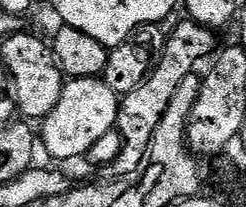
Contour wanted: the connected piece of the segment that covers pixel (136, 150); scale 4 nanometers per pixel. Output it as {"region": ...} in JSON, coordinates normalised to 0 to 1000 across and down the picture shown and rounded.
{"region":[[[744,97],[707,150],[699,140],[687,150],[667,271],[650,271],[650,309],[593,372],[585,406],[569,406],[569,425],[553,425],[492,478],[472,623],[496,647],[496,729],[467,783],[439,807],[451,865],[516,860],[524,841],[561,836],[593,792],[626,643],[667,570],[667,541],[683,541],[683,502],[699,502],[699,464],[715,459],[732,406],[809,333],[805,314],[874,256],[870,184],[878,184],[874,150],[813,121],[809,106],[768,97]]]}

